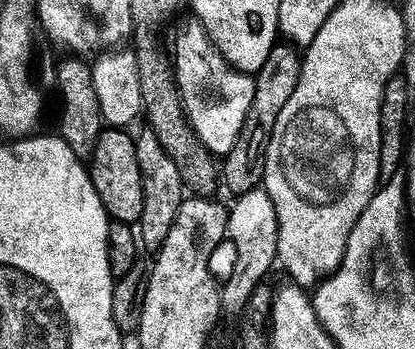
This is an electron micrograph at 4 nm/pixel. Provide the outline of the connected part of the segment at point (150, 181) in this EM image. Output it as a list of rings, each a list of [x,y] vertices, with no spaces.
[[[149,126],[143,127],[142,133],[137,133],[136,156],[140,158],[140,174],[144,178],[144,190],[141,193],[144,206],[140,210],[142,214],[140,244],[145,251],[147,248],[151,254],[157,254],[166,243],[169,231],[176,223],[183,201],[187,199],[188,189],[176,162],[172,162],[168,150],[164,150],[160,138],[156,138],[156,134]]]

